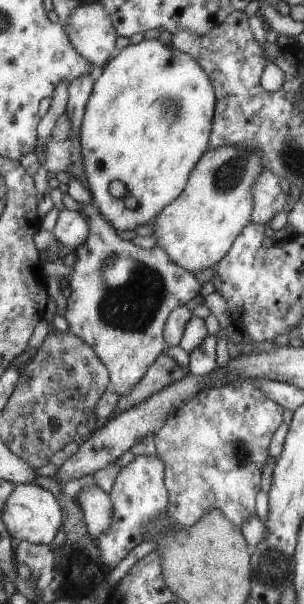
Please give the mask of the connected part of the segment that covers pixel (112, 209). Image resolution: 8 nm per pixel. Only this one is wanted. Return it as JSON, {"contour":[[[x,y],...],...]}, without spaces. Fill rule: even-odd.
{"contour":[[[157,39],[141,40],[136,44],[128,44],[122,48],[112,60],[103,66],[102,74],[96,78],[93,84],[90,97],[84,106],[84,113],[82,123],[79,129],[79,142],[82,154],[82,170],[84,170],[84,178],[86,178],[86,185],[91,195],[91,200],[94,200],[94,206],[99,211],[99,214],[111,224],[117,231],[132,231],[135,226],[146,225],[168,205],[168,202],[173,202],[181,193],[183,193],[184,186],[187,185],[188,174],[194,168],[194,164],[202,157],[204,152],[208,152],[208,138],[211,130],[211,125],[214,117],[214,104],[216,98],[214,95],[214,88],[212,82],[207,75],[207,72],[200,67],[191,55],[185,54],[183,51],[177,50],[169,43],[161,44]],[[113,180],[118,180],[126,187],[126,195],[122,198],[113,198],[108,192],[108,185]],[[126,196],[134,198],[137,202],[136,208],[128,210],[124,206],[124,199]]]}

